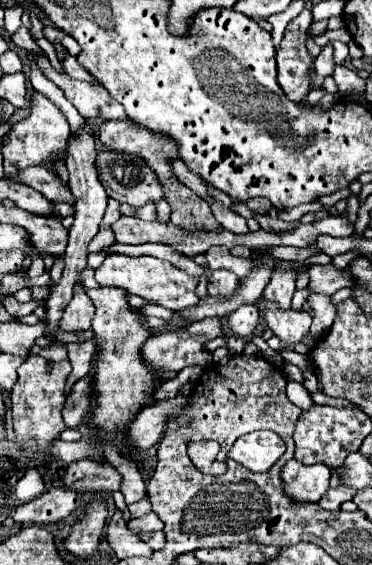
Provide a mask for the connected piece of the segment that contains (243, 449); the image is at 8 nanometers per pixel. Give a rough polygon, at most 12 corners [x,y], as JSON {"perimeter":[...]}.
{"perimeter":[[252,431],[230,457],[250,471],[268,471],[286,445],[276,433]]}

